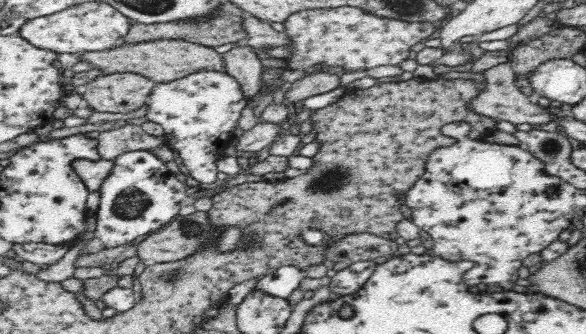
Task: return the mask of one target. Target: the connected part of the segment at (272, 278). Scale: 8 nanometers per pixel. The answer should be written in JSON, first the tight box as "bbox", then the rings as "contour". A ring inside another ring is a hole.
{"bbox":[252,265,305,299],"contour":[[[293,265],[281,266],[273,273],[269,273],[267,277],[258,279],[252,291],[288,299],[293,294],[293,291],[298,289],[299,281],[303,277],[305,277],[305,272]]]}

